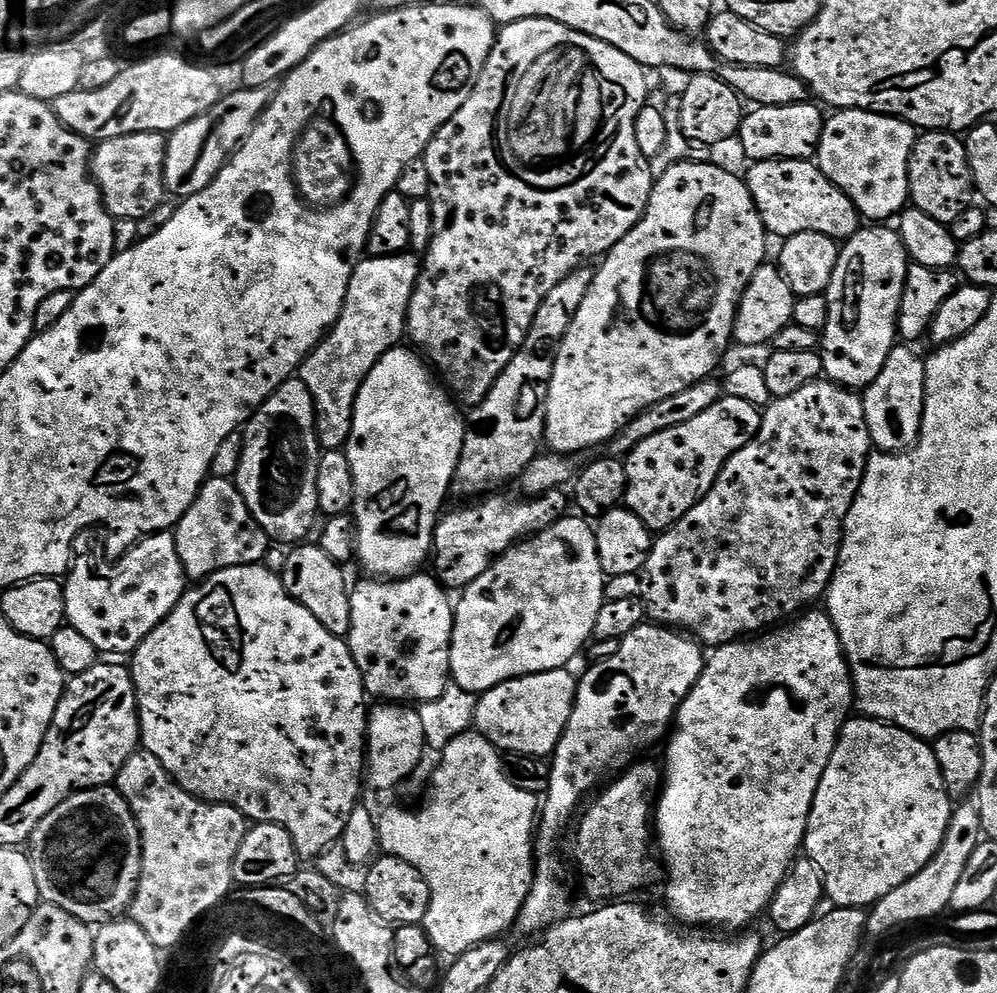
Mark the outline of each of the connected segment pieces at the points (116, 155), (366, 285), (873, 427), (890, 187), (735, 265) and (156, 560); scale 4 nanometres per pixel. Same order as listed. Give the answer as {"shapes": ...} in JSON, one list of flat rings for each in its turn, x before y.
{"shapes":[[[139,132,101,140,92,153,92,179,100,188,108,212,117,221,139,222,166,199,164,167,168,141,163,132]],[[411,251,401,252,398,256,368,256,367,258,361,259,354,270,354,274,350,278,350,290,346,290,346,302,342,306,342,314,338,318,338,322,333,326,331,332,325,336,323,342,300,365,298,378,306,386,306,390,310,390,310,394,316,403,316,433,320,436,321,449,340,450,347,445,350,434,352,433,352,415,354,414,354,406,358,398,358,390,362,386,366,374,370,374,370,370,374,370,374,366,378,362,378,358,382,358,382,354,386,354,390,349,397,347,405,339,406,329,408,327,408,307,410,306,410,298,416,289,418,278,420,277,421,267,421,257,413,254]],[[904,342,897,343,886,358,886,366,882,366,882,374,878,374,878,378,874,378,874,382,870,382,870,386,862,392,866,426,870,430,872,446,873,449,881,452,906,452,920,441,920,431,924,421,924,391,926,390,925,357,919,356,912,348,915,347]],[[841,109,832,116,824,123,817,167,847,194,865,221,891,221,888,219,897,217,911,199,909,159,918,139,917,129,905,120,880,112]],[[685,162,670,166,666,174,655,177,650,194,650,202,644,211,644,217,608,251,603,257,604,264,595,269,592,285,582,298,582,306,578,306,578,314,570,322,570,330,566,330,566,338,562,338,560,349,554,362,554,374,550,378,548,387,548,401,546,402,546,426,544,427,544,444,553,452,562,456,574,456,588,454,591,448,607,445,608,441,624,429,629,422,638,414,642,414,650,406,662,402,662,398,670,398,670,394,679,394,686,390,696,380,707,380,713,375,712,372,720,364,720,359,728,352,728,343,734,340,736,326,736,311,740,305,742,294,754,278,754,274,765,263,764,251,768,248,769,233,766,231,760,211,756,209,756,203,747,183,739,175,726,173,725,170,709,163]],[[171,531,143,537,117,564,111,564,96,548,88,548,75,557,63,581,66,620,78,634,94,642,97,653,125,652,131,654,136,647,178,606,186,591,184,567,178,558,176,537]]]}

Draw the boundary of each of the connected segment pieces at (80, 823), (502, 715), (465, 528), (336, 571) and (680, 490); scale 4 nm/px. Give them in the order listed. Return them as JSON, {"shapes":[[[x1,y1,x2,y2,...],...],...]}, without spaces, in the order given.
{"shapes":[[[115,787,84,788,66,798,66,802,54,806,54,810,50,810,50,814,46,814,46,818,42,818,34,830,30,857,43,903,58,906,66,910,66,914,74,914,74,918,89,926,119,920,131,909,142,870,140,830,135,814]],[[562,667,549,672,519,676,494,686,488,692,479,693,475,706,475,731,486,737,501,753,517,752,523,756,551,757,566,730,566,722,570,722,570,714,576,701,578,680,568,671,567,667]],[[553,490,545,496,520,500,507,500,500,496,504,494,492,494,479,502,469,503,472,504,469,508,460,508,452,513,449,511,437,523,436,534,432,538,436,579,448,590,467,588,482,574,486,574,486,570,499,556,516,547,521,540,535,536,561,520,570,508,570,496,566,493,564,490]],[[304,542,299,546,293,547,288,552,286,558,286,568,283,572,282,579,284,588,295,598,326,630,330,630,338,637,347,637,350,626,350,602,352,601,352,592,348,580,344,577,345,569,326,554,326,550,320,548,319,543]],[[725,395,710,410,698,414,698,418,682,422,682,426,670,426,670,430,646,438,646,442,638,442,624,460,628,479,624,504,653,533,671,528,712,489,728,459,756,437,761,415,757,405]]]}

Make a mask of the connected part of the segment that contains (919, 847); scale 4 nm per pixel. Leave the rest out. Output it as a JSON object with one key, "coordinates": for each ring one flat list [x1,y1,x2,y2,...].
{"coordinates":[[849,718,844,721,844,727,840,729,840,738,834,746,834,754,830,754,830,762,822,774,822,782,818,782,818,794,814,794,814,802,808,819,808,829,804,831,803,851,807,859,812,860,818,866,818,870,824,879,825,897,838,908,862,908,871,909,890,890,898,890,914,874,918,874,936,856,936,852,942,846,946,838,948,823,954,811,953,797,949,796,942,770,938,766,938,758,933,745,927,740,921,740,919,736,910,734,906,730,897,728,895,724,885,724,883,720,869,720,867,718]]}

